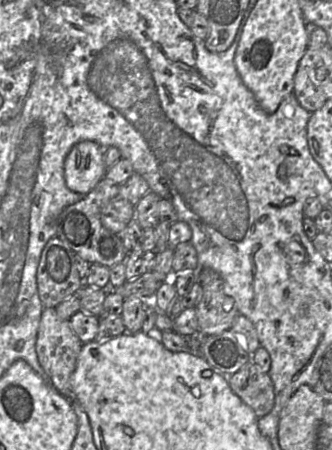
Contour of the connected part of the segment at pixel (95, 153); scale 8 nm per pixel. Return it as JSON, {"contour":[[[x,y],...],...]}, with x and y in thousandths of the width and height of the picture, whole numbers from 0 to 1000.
{"contour":[[[286,313],[223,320],[193,356],[199,413],[244,433],[268,429],[313,393],[313,329]]]}

